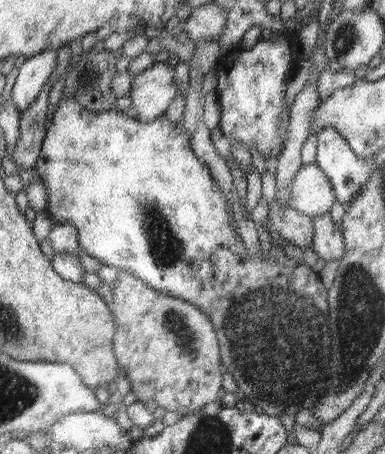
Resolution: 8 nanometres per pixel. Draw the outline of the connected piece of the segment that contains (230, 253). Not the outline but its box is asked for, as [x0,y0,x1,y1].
[35,97,332,417]

